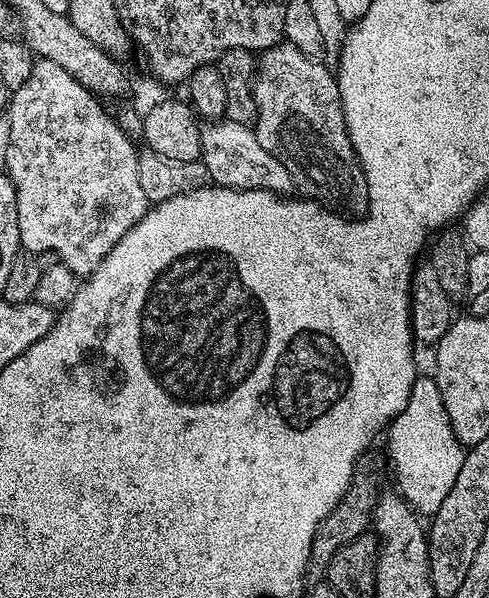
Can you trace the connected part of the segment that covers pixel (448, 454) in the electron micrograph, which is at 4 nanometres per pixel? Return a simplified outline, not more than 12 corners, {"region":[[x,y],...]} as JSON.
{"region":[[434,377],[386,434],[398,493],[433,516],[461,472]]}

